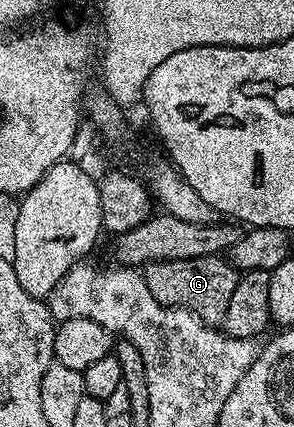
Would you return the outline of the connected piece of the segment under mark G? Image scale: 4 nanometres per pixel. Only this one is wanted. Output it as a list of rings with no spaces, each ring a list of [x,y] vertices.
[[[222,255],[202,256],[196,260],[157,260],[142,269],[149,294],[166,308],[184,308],[197,319],[212,326],[222,325],[229,310],[240,273]]]

